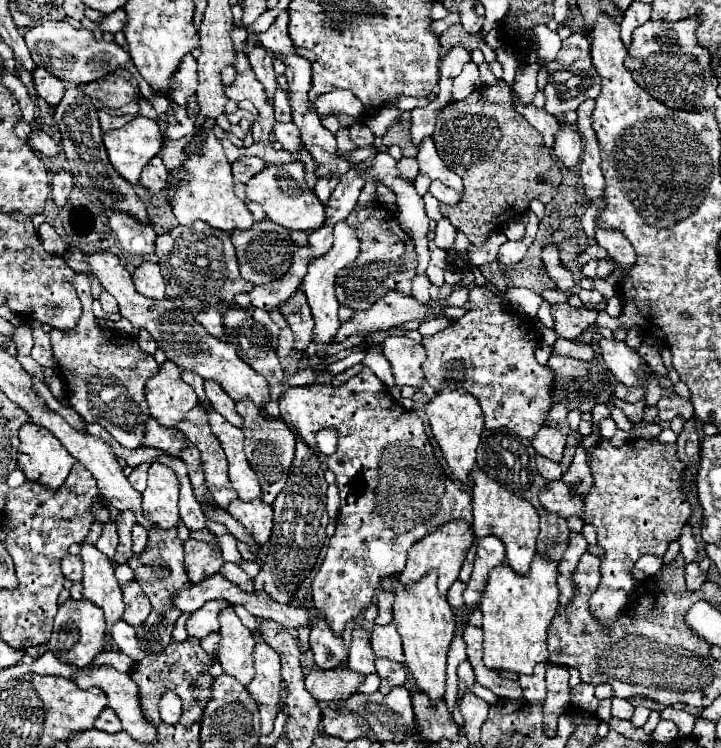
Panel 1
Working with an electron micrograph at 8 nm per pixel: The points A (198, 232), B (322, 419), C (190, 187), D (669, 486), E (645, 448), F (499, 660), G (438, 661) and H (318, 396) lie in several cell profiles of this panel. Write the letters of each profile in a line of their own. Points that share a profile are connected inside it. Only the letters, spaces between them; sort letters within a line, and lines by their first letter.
A
B H
C
D E
F
G

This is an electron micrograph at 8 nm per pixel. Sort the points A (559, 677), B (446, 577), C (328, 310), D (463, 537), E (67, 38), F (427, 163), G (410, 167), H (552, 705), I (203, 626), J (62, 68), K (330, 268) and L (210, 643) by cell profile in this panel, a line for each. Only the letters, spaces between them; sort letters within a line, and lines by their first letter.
A H
B D
C K
E J
F
G
I
L

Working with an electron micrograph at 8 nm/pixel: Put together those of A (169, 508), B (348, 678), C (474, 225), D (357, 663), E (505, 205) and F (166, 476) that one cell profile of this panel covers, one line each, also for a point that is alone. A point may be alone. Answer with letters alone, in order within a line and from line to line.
A F
B
C E
D

